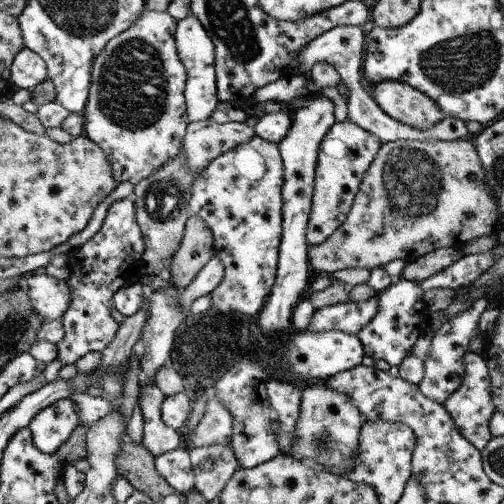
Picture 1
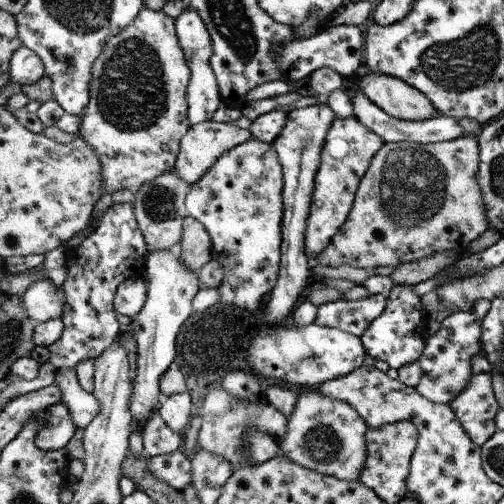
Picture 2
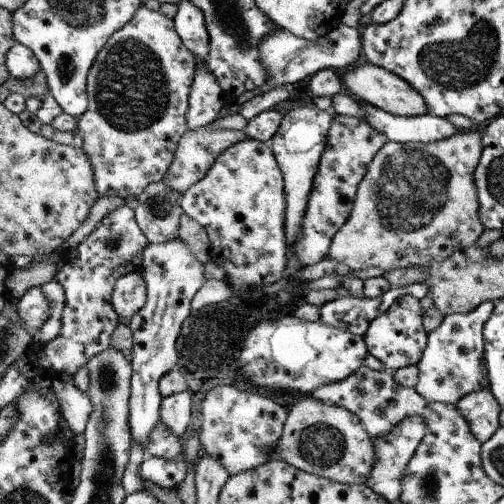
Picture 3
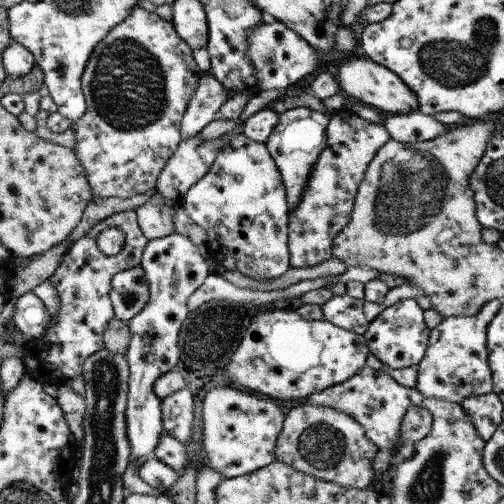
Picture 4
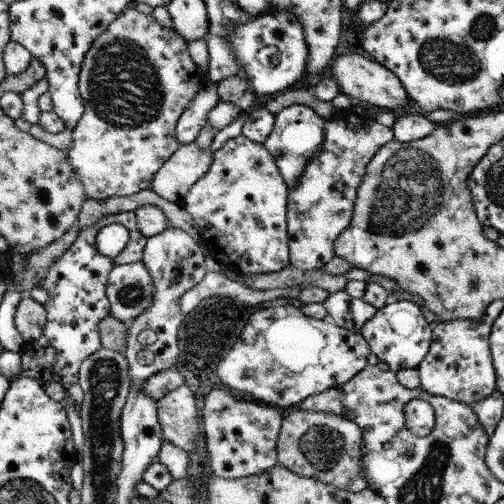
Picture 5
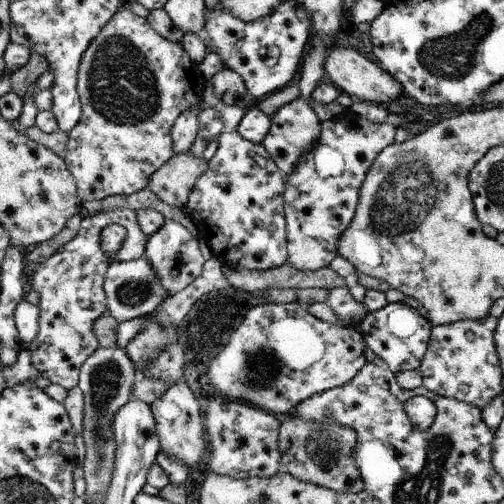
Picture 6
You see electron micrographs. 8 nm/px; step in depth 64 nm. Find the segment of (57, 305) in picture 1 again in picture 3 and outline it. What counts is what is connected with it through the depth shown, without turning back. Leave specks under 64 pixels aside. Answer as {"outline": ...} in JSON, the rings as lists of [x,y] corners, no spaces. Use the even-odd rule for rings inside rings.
{"outline":[[[41,286],[29,288],[19,300],[17,300],[17,316],[23,322],[23,328],[33,336],[35,330],[39,330],[47,318],[49,318],[49,306],[41,292]]]}

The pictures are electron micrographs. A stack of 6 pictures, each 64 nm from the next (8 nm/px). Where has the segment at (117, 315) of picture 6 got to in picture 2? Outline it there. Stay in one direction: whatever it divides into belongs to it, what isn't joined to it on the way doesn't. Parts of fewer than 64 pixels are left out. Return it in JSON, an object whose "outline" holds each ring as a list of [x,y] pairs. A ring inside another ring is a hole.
{"outline":[[[125,280],[115,290],[113,308],[115,308],[117,314],[127,316],[131,320],[143,308],[145,298],[147,298],[147,284],[145,284],[145,280]]]}

